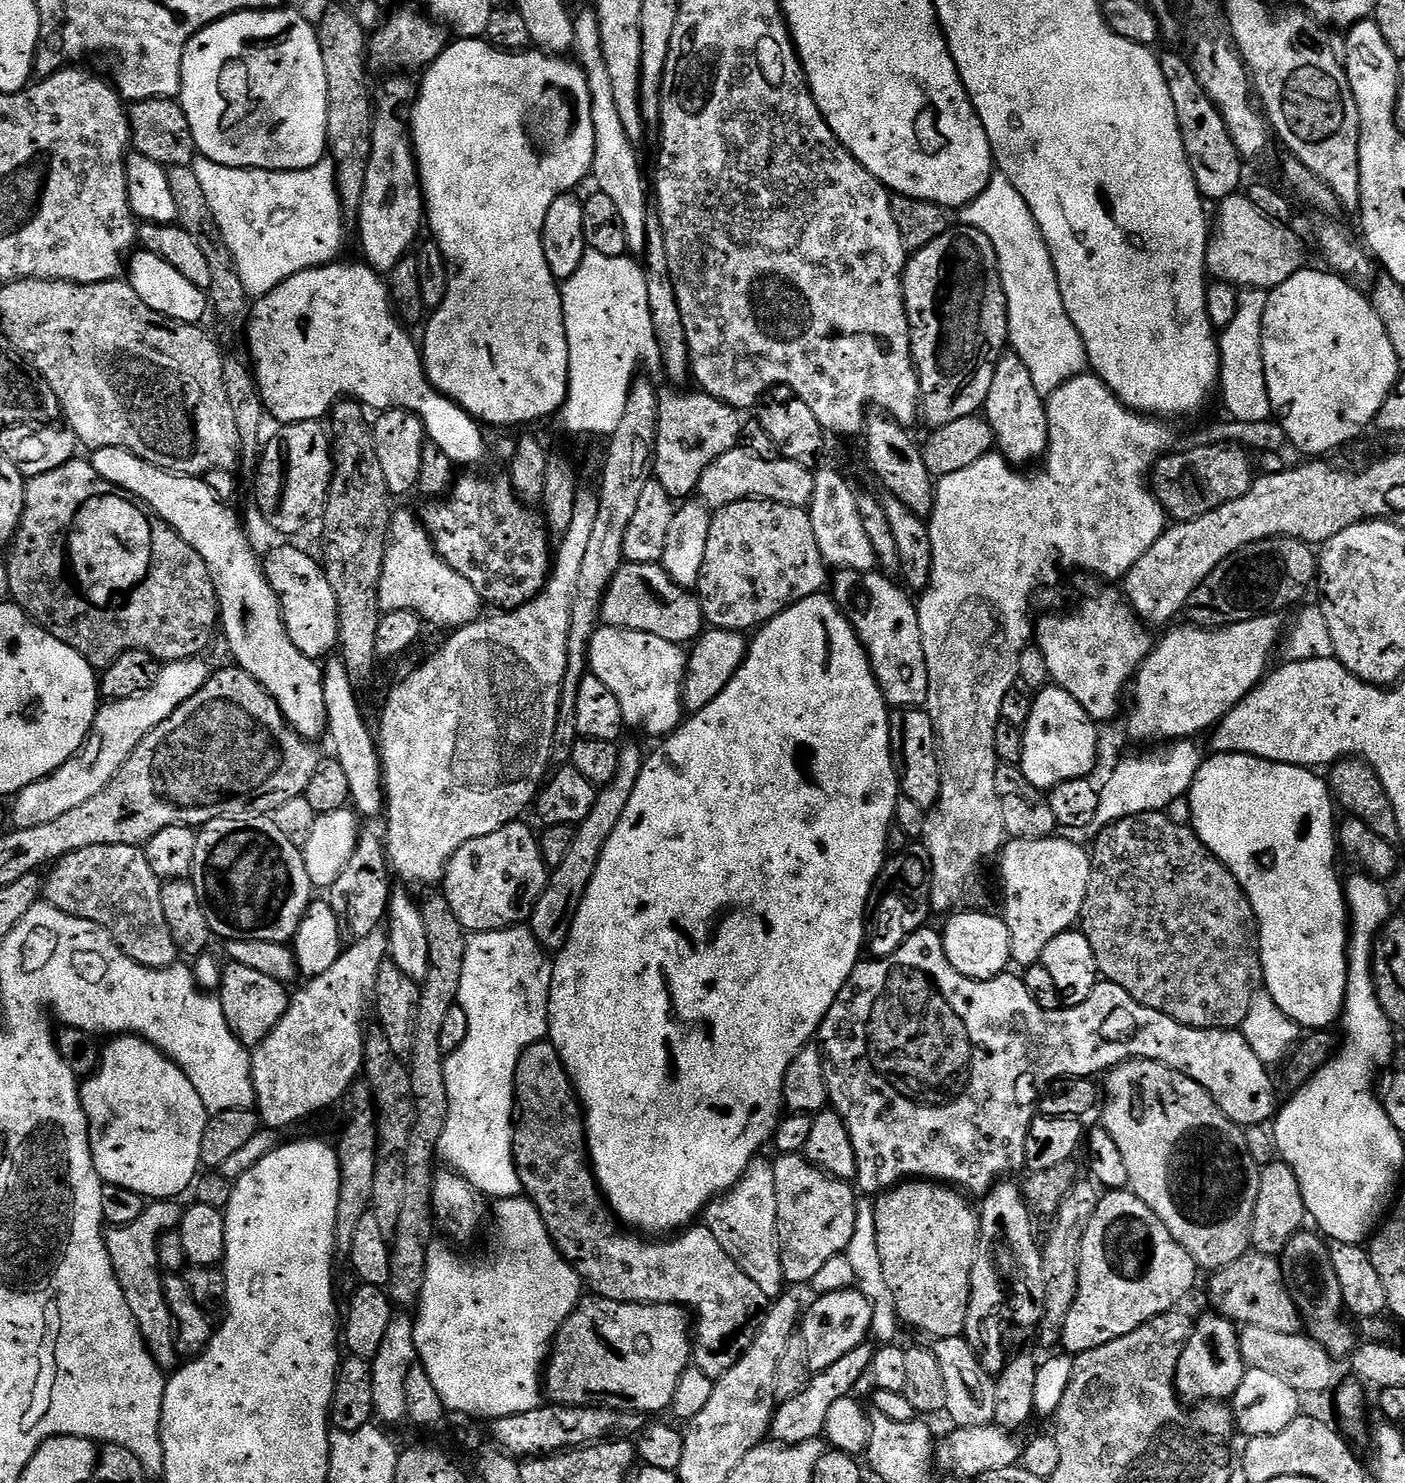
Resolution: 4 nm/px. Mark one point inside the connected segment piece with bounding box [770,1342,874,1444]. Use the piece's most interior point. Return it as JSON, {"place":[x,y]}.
{"place":[800,1418]}

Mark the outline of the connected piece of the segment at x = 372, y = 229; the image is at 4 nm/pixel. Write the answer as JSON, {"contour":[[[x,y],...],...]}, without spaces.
{"contour":[[[392,80],[384,88],[385,96],[378,100],[378,107],[374,112],[372,126],[372,149],[370,150],[370,166],[366,166],[366,190],[362,194],[358,235],[360,234],[360,248],[364,251],[363,259],[368,267],[375,268],[381,274],[392,271],[402,257],[409,255],[412,243],[420,232],[420,224],[425,223],[426,209],[424,194],[420,190],[420,169],[416,166],[416,154],[412,146],[409,125],[396,113],[400,100],[408,96],[408,84],[404,80]]]}

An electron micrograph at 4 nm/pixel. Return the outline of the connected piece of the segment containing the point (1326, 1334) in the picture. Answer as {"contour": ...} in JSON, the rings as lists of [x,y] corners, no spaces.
{"contour":[[[1301,1230],[1294,1238],[1290,1238],[1278,1257],[1284,1285],[1300,1308],[1312,1339],[1323,1344],[1333,1354],[1351,1353],[1354,1348],[1352,1336],[1344,1332],[1343,1324],[1336,1321],[1334,1316],[1342,1301],[1342,1290],[1338,1286],[1338,1274],[1334,1274],[1334,1262],[1330,1262],[1329,1245],[1323,1235],[1308,1231]]]}

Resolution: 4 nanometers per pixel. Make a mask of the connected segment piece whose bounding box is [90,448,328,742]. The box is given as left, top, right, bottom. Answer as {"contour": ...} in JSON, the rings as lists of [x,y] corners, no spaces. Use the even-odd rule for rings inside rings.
{"contour":[[[97,448],[91,453],[90,459],[94,470],[98,470],[98,474],[102,478],[106,478],[106,482],[110,482],[114,486],[119,488],[125,488],[130,494],[134,494],[140,500],[146,501],[150,505],[153,512],[160,515],[166,523],[174,529],[175,532],[180,535],[186,542],[190,542],[190,546],[194,546],[194,550],[198,550],[198,554],[206,562],[208,572],[212,575],[212,581],[216,587],[216,599],[220,605],[220,619],[219,623],[222,625],[222,636],[228,639],[228,648],[232,651],[235,667],[246,670],[246,674],[250,674],[250,678],[254,678],[263,686],[270,694],[270,698],[274,698],[274,702],[278,704],[278,710],[282,710],[282,714],[286,718],[288,723],[293,730],[303,738],[303,740],[311,740],[313,742],[319,741],[319,736],[323,737],[328,731],[328,719],[326,718],[326,694],[324,693],[324,670],[323,667],[317,661],[306,658],[306,654],[302,654],[302,650],[298,650],[298,646],[294,646],[294,642],[290,642],[288,637],[288,631],[284,625],[284,613],[281,611],[282,605],[280,603],[279,596],[274,594],[274,590],[270,586],[268,577],[264,574],[264,564],[262,560],[256,557],[256,552],[252,549],[252,544],[248,541],[248,536],[244,533],[244,528],[240,525],[239,520],[235,514],[228,509],[229,505],[222,502],[218,497],[215,496],[214,491],[210,490],[210,486],[204,478],[198,476],[182,476],[179,472],[168,472],[164,468],[154,466],[150,462],[146,462],[142,458],[138,458],[130,450],[122,450],[121,448]]]}

